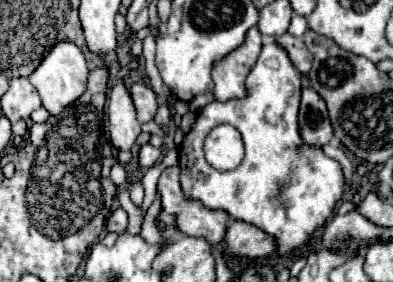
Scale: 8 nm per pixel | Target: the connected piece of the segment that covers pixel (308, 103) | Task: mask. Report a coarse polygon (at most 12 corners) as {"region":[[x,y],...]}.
{"region":[[303,88],[299,132],[323,148],[333,136],[325,100]]}

